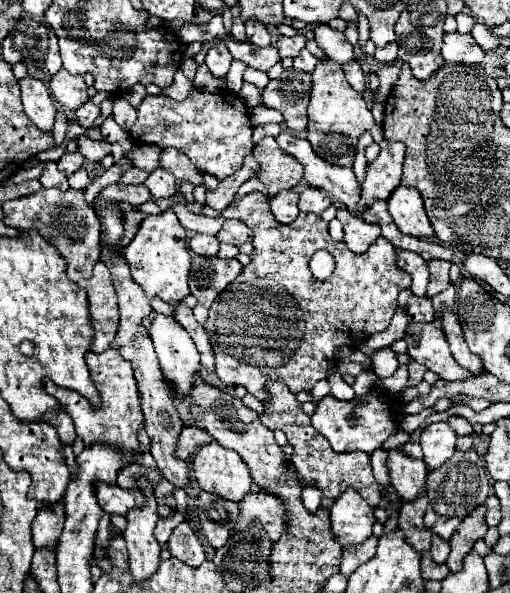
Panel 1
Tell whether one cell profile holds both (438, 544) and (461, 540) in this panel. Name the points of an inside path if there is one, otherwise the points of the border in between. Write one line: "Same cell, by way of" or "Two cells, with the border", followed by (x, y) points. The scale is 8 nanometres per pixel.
Two cells, with the border (445, 563), (451, 551), (449, 541)

